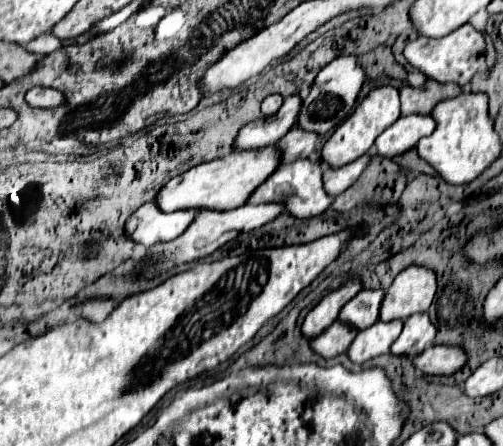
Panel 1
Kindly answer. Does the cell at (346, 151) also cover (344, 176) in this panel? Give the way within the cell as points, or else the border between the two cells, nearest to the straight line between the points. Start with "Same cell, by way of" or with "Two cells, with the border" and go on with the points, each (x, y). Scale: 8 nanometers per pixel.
Two cells, with the border (327, 166), (339, 168), (343, 165), (346, 165), (347, 163), (352, 163), (355, 159), (358, 159), (359, 157), (366, 155), (368, 152), (371, 152)

